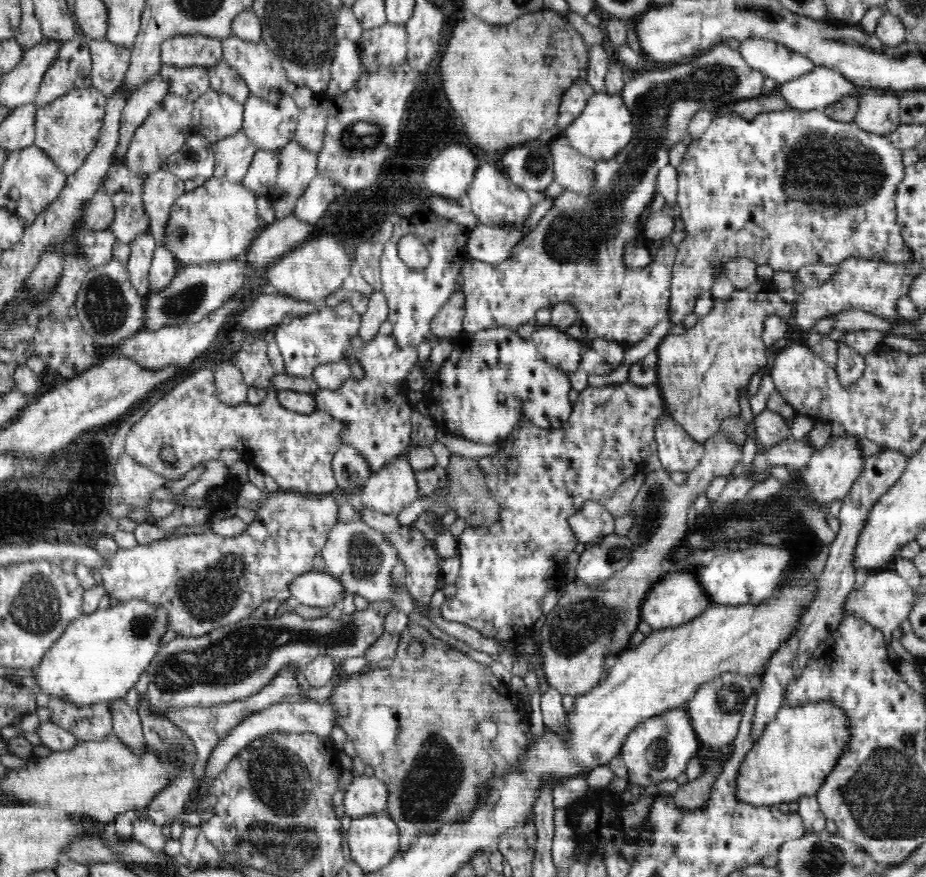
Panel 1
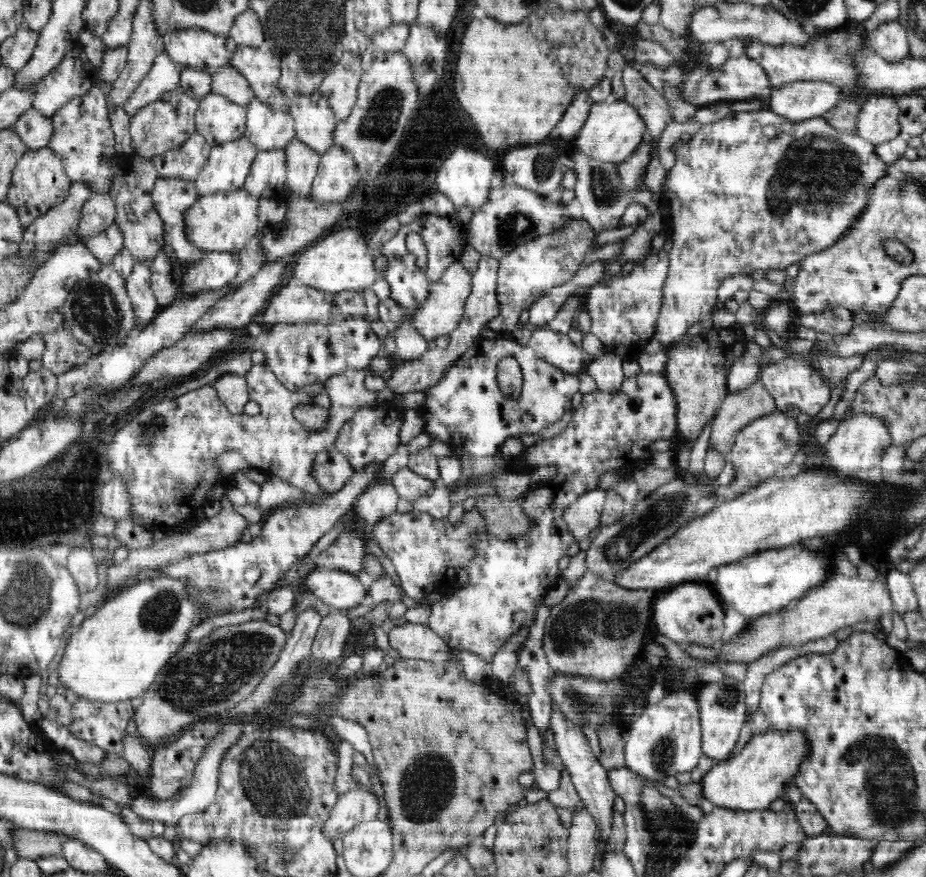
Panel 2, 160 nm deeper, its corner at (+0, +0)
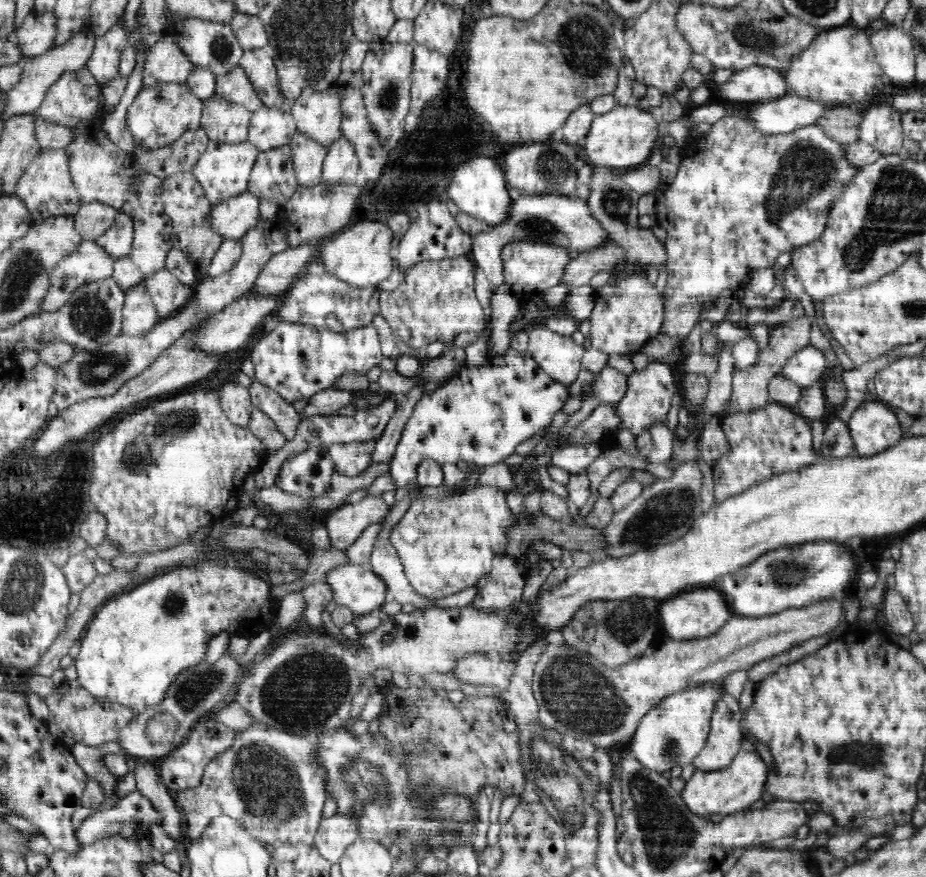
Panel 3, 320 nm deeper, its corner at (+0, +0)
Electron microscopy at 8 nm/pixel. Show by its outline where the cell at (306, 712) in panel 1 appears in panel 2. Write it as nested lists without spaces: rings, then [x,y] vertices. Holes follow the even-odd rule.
[[[242,720],[224,722],[220,734],[214,736],[206,744],[207,748],[205,749],[204,755],[196,762],[192,782],[186,788],[177,792],[172,798],[162,800],[152,799],[152,797],[148,797],[148,794],[142,793],[136,796],[136,798],[133,798],[131,803],[132,812],[138,814],[142,820],[148,820],[150,822],[158,820],[158,822],[162,822],[166,826],[176,826],[176,824],[179,824],[179,818],[181,816],[194,815],[208,808],[216,800],[219,779],[218,773],[224,754],[228,754],[228,750],[232,750],[233,744],[243,735],[244,731],[248,730],[246,730],[246,724]]]

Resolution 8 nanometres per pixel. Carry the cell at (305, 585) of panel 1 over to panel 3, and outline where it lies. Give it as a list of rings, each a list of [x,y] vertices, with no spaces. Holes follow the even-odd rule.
[[[368,564],[340,565],[326,573],[328,586],[332,587],[332,596],[338,606],[346,606],[356,616],[377,613],[377,610],[388,600],[386,583],[372,571]]]

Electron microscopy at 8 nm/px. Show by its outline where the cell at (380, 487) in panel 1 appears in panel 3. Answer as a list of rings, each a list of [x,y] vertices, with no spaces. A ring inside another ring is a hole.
[[[366,497],[326,513],[324,525],[330,545],[346,551],[368,526],[386,522],[385,517],[390,514],[389,505],[389,497]]]

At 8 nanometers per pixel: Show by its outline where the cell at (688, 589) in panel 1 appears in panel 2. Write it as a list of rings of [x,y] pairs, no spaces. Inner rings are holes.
[[[678,584],[670,592],[656,592],[651,620],[660,634],[674,642],[695,642],[702,646],[712,646],[728,638],[724,634],[724,616],[725,612],[711,589],[698,584]]]

